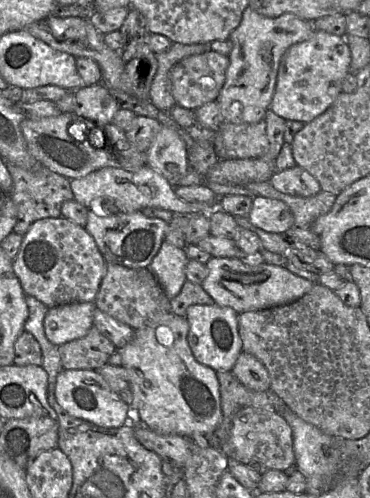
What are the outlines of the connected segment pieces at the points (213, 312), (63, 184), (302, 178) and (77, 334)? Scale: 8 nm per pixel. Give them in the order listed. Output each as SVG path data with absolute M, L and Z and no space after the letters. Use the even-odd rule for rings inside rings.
M192 305L186 310L189 324L188 345L195 360L216 372L231 372L239 354L243 351L238 327L238 313L230 307Z
M6 162L6 165L13 181L13 187L9 194L17 209L17 220L12 232L24 237L36 221L61 217L63 203L74 199L71 180L53 172L41 162L36 162L29 170L12 163Z
M298 165L275 171L270 182L276 190L294 196L310 197L321 191L316 178Z
M92 302L49 308L44 318L46 338L58 347L84 337L93 326L95 309L95 303Z

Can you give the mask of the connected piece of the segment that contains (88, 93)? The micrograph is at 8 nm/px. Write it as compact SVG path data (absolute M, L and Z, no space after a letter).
M103 83L75 90L73 107L78 116L93 121L97 127L110 124L120 109Z

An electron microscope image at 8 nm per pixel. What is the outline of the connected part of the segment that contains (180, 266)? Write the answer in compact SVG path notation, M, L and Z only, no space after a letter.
M164 240L149 265L150 271L169 300L179 294L186 281L185 268L188 260L183 248L178 248Z

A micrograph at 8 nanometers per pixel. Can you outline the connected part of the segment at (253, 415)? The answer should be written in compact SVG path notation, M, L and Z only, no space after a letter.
M244 407L237 411L224 449L232 459L261 476L271 470L284 471L295 464L291 427L282 416L264 408Z

